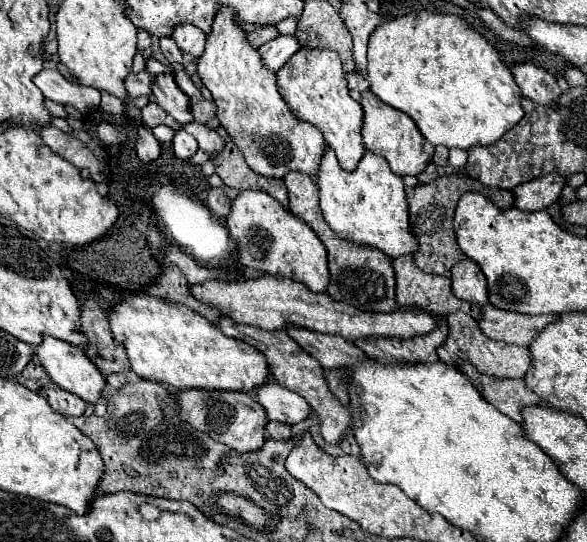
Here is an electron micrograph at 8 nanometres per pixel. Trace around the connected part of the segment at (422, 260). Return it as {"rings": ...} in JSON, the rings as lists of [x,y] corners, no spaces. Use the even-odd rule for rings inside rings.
{"rings":[[[445,175],[445,177],[439,177],[431,183],[427,183],[427,185],[407,187],[405,191],[407,191],[407,201],[409,201],[411,229],[413,229],[413,235],[415,235],[417,243],[419,243],[419,249],[413,253],[415,265],[419,269],[423,269],[425,273],[445,275],[445,277],[451,275],[451,267],[455,263],[465,259],[465,253],[459,249],[459,245],[455,241],[455,233],[453,233],[453,213],[455,213],[459,197],[465,191],[485,193],[501,209],[513,207],[513,201],[515,201],[511,191],[501,191],[501,189],[491,189],[491,187],[479,185],[475,179],[471,179],[467,175]]]}

